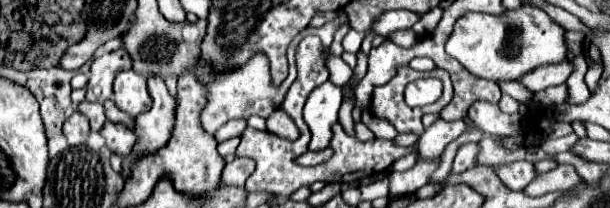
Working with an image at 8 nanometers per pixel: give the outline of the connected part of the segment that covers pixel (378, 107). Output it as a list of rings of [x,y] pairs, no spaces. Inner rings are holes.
[[[400,67],[400,69],[396,71],[396,75],[394,75],[388,83],[384,83],[384,85],[380,85],[380,87],[374,89],[374,93],[372,93],[372,113],[388,119],[388,121],[398,129],[398,133],[416,133],[416,135],[420,135],[420,133],[424,133],[422,117],[424,117],[426,113],[440,113],[440,111],[452,101],[452,93],[454,93],[454,91],[452,91],[452,83],[450,83],[450,77],[448,77],[448,73],[446,73],[444,69],[414,71],[414,69],[410,69],[410,67]],[[422,77],[438,77],[438,79],[444,83],[444,93],[442,93],[442,97],[440,97],[436,103],[432,103],[432,105],[428,105],[428,107],[408,107],[406,101],[404,101],[404,89],[406,89],[406,85],[408,85],[410,81],[416,81],[416,79],[422,79]]]

